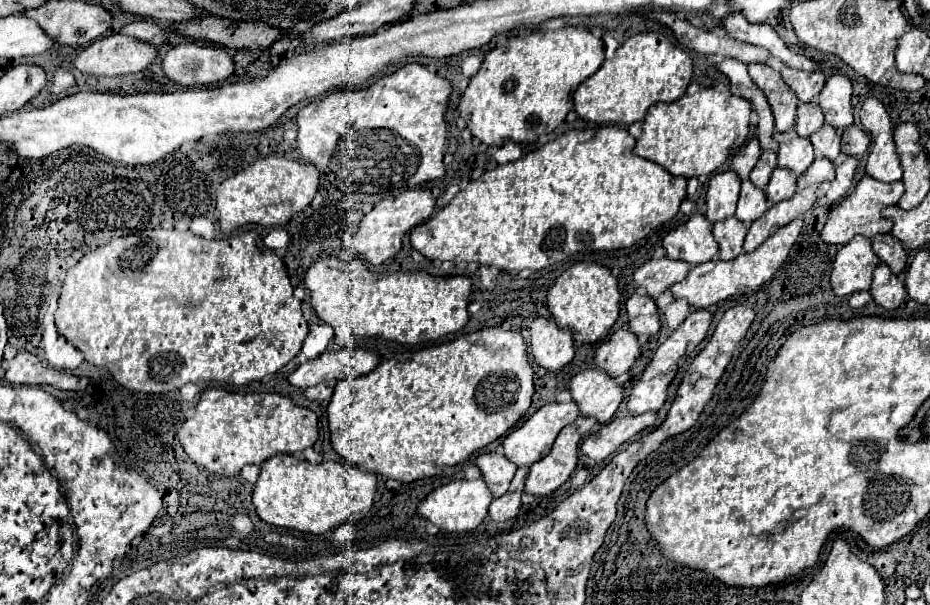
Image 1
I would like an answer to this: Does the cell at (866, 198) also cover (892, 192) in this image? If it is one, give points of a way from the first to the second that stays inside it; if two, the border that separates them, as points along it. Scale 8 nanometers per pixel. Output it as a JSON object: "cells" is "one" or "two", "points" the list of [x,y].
{"cells":"one","points":[[879,195]]}

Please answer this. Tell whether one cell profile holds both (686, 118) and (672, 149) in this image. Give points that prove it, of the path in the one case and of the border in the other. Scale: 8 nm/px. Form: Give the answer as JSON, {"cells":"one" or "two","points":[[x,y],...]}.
{"cells":"one","points":[[675,134]]}

